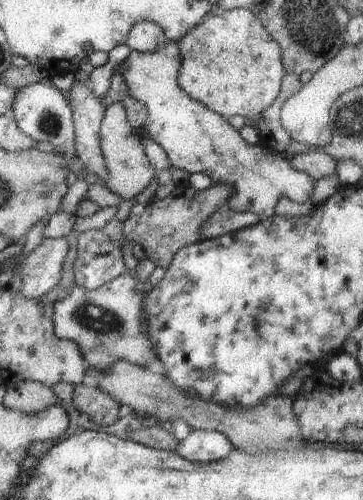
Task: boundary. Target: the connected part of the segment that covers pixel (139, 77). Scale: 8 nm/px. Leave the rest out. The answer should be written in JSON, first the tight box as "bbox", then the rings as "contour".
{"bbox":[114,41,315,221],"contour":[[[167,41],[152,53],[130,52],[118,67],[114,67],[114,73],[122,77],[128,95],[146,107],[142,134],[151,137],[163,149],[169,167],[189,174],[202,173],[212,184],[228,184],[230,194],[226,207],[234,212],[253,213],[262,221],[274,215],[278,201],[308,202],[315,181],[296,171],[289,160],[263,144],[248,145],[225,118],[190,99],[178,87],[178,69],[180,55],[178,44],[173,41]]]}

